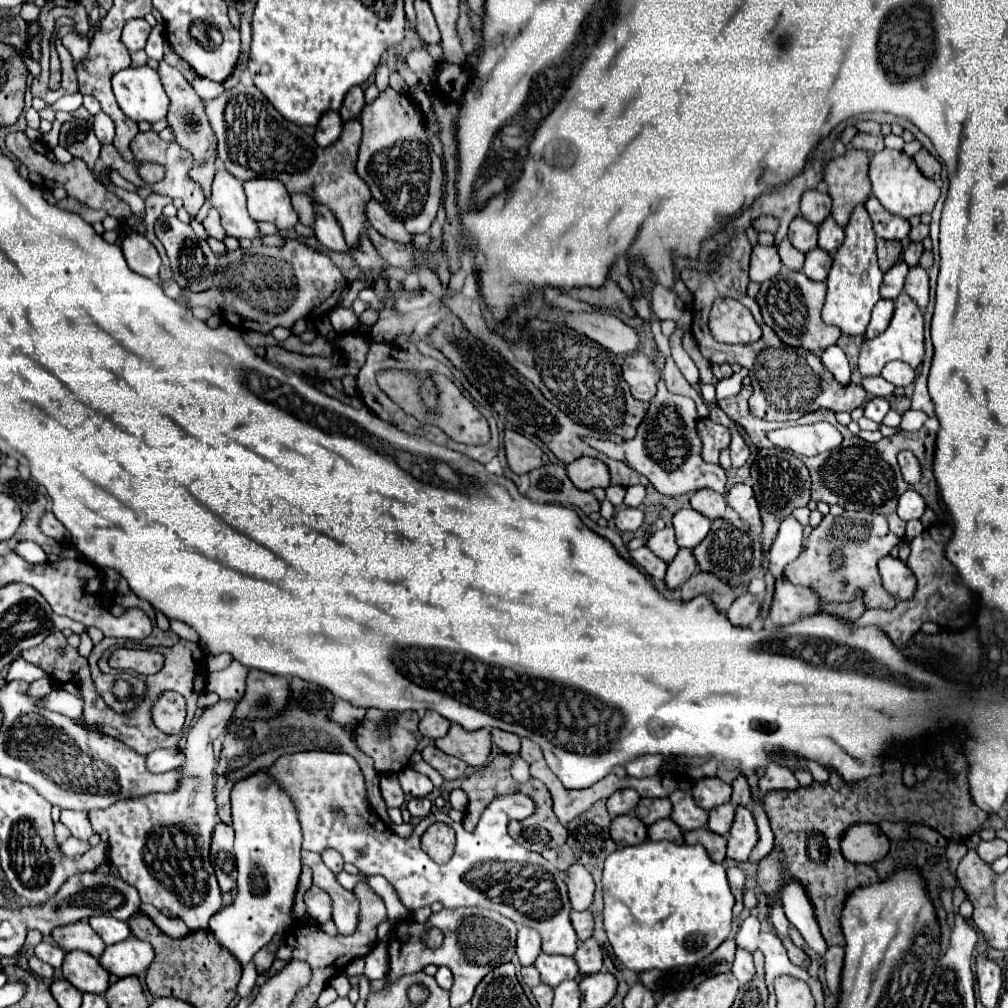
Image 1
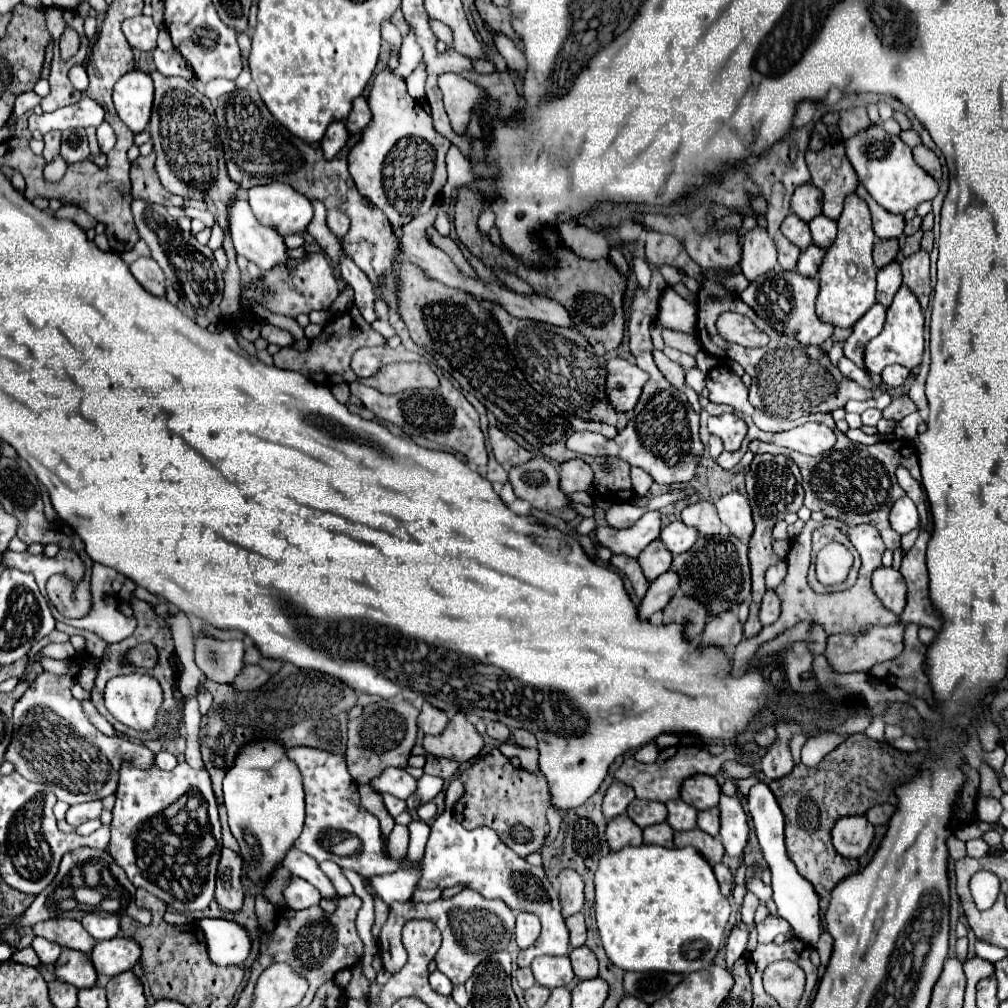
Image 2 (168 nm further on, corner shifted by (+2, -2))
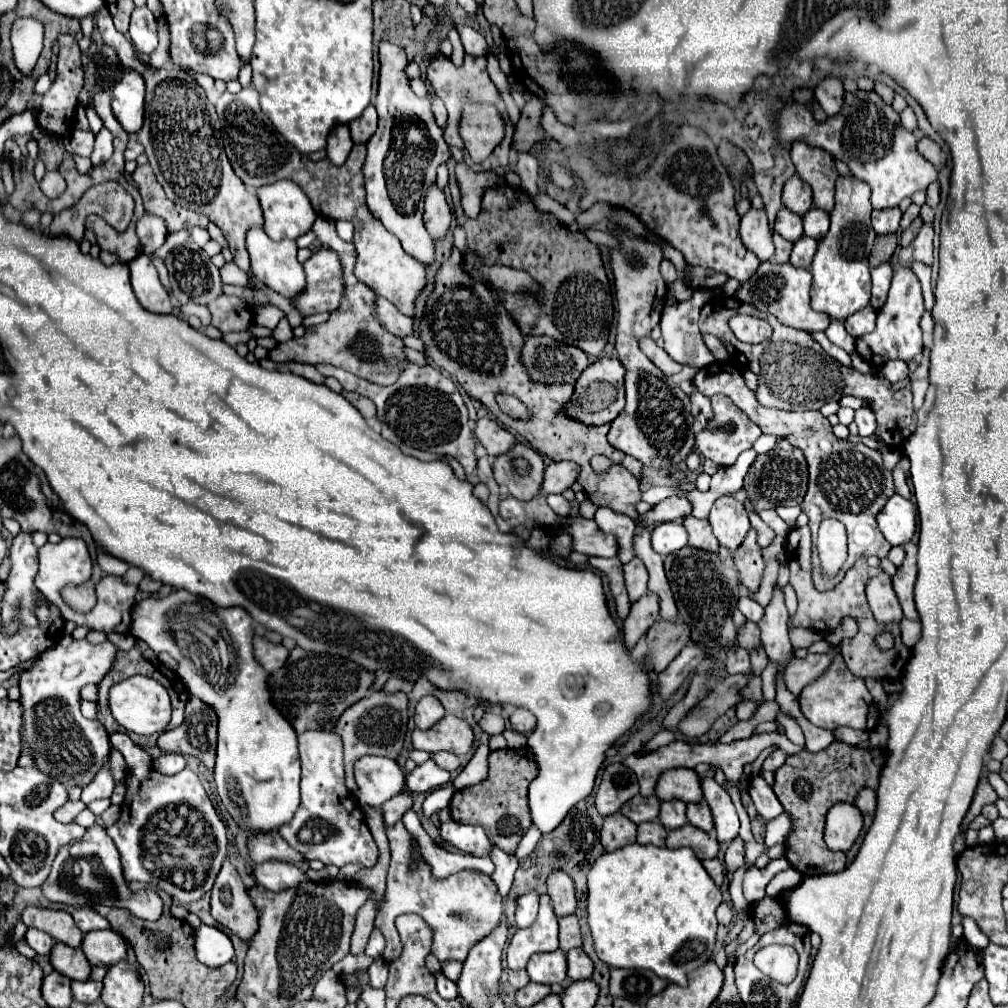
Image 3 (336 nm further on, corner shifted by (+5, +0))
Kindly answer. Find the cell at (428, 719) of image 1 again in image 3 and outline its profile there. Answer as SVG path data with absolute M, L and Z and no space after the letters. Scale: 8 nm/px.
M424 696L418 700L416 704L416 712L414 712L414 722L420 730L428 730L432 728L440 718L444 716L444 706L440 704L438 698L434 696Z

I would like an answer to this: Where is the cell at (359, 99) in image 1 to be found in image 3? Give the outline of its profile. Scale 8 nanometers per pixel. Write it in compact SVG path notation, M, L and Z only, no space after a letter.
M370 104L362 116L358 116L356 120L352 120L350 124L350 132L352 132L352 140L358 144L366 144L370 140L370 136L376 132L378 128L378 114L376 108Z

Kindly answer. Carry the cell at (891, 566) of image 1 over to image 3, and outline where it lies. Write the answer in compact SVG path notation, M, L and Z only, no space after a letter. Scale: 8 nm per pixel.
M884 572L874 574L866 584L866 594L868 594L868 604L874 618L880 620L882 624L892 624L892 622L898 624L904 618L888 574Z

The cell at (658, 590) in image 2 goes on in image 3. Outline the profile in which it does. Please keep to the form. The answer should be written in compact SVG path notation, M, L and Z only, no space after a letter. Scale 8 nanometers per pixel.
M646 594L642 596L632 608L628 618L624 620L624 644L628 644L628 650L636 646L642 634L648 632L648 628L658 620L658 596Z

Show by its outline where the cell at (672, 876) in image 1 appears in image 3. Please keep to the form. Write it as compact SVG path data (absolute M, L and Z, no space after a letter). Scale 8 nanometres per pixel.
M628 844L614 852L604 852L588 872L588 926L598 958L612 968L644 968L658 976L686 986L686 976L712 958L716 940L716 908L722 902L720 888L706 876L702 862L690 848L658 848Z

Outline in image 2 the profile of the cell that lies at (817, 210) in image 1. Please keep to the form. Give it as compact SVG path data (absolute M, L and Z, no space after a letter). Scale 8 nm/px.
M803 184L795 190L791 198L791 212L801 216L803 222L811 222L815 216L821 214L823 208L823 194L813 184Z

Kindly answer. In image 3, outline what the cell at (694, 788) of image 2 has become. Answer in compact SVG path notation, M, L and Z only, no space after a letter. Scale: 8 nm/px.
M670 768L664 772L662 778L658 778L654 794L658 796L658 800L682 800L686 804L700 802L700 778L690 768Z

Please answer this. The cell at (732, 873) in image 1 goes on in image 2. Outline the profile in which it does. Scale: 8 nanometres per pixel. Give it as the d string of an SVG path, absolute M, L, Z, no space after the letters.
M719 864L719 866L713 866L713 872L715 872L715 876L717 876L717 880L719 880L719 884L721 884L721 894L725 896L725 898L729 898L731 896L731 890L733 890L733 872L725 866L725 864Z

